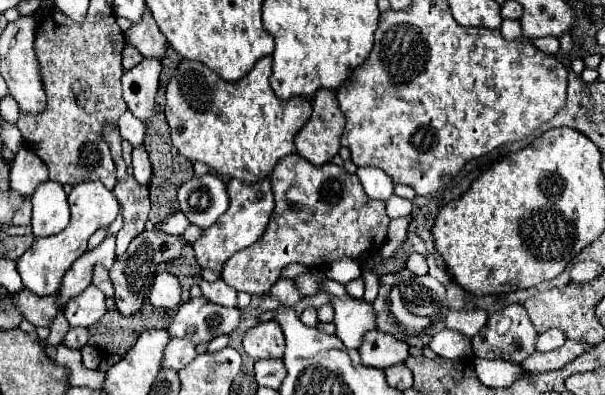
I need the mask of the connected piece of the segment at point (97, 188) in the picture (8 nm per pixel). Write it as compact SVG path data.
M98 180L76 184L68 194L68 204L70 204L70 224L56 236L36 238L34 244L18 260L18 274L22 278L22 284L36 296L54 296L66 270L70 270L74 260L86 252L88 238L96 230L108 228L120 212L116 196Z

